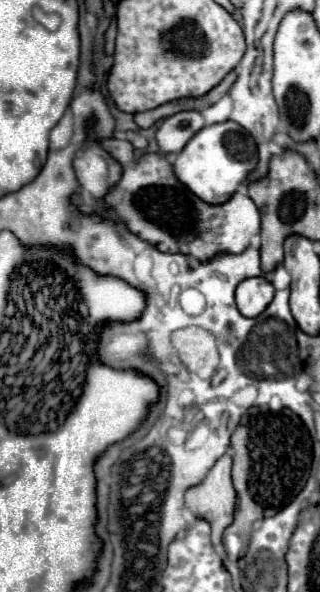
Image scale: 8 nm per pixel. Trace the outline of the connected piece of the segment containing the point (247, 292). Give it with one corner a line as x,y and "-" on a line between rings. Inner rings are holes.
265,277
243,279
237,285
237,293
235,293
237,307
247,317
259,315
267,307
267,303
271,303
273,295
275,295
275,287

